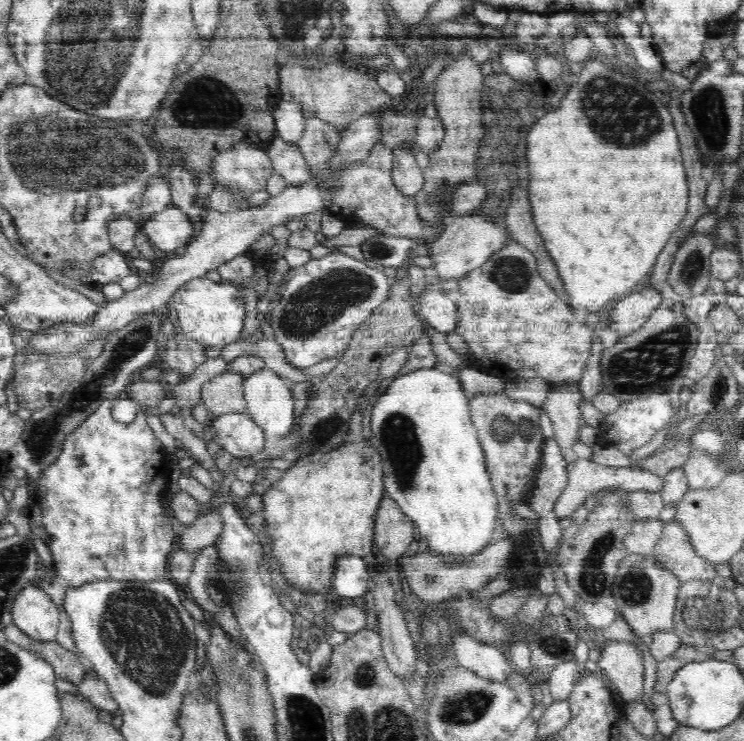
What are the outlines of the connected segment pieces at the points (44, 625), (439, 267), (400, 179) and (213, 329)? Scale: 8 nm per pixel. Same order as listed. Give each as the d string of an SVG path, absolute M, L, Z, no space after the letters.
M28 584L18 593L11 609L13 624L24 634L42 642L56 641L60 613L45 591Z
M474 212L466 216L450 216L446 218L444 227L437 233L436 239L428 243L433 260L432 267L438 272L440 281L461 282L468 272L480 268L490 256L504 247L508 239L511 238L504 222L492 222L491 218L485 218L483 214Z
M408 147L393 149L393 175L394 186L408 197L420 192L424 186L423 163L420 162L414 151Z
M194 278L174 292L170 305L178 315L183 335L196 341L198 345L209 348L214 354L240 339L246 314L241 296L242 291L224 279L221 283L216 283L207 278Z

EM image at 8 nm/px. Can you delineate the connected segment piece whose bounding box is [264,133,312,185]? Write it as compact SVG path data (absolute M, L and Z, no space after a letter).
M278 133L265 145L275 174L284 178L288 185L301 185L312 178L304 155L296 144L286 143Z

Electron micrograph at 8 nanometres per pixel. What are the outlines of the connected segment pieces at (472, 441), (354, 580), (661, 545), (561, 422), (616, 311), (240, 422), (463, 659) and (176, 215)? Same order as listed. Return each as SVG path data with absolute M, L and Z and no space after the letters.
M437 366L392 379L386 392L374 399L371 416L374 436L368 438L381 458L386 494L410 517L420 536L426 538L429 552L451 562L465 562L482 554L499 532L496 516L500 501L492 487L486 457L471 421L469 400L460 379L441 372Z
M340 556L334 566L333 597L356 600L368 589L367 564L359 556Z
M675 518L664 524L663 535L653 548L652 555L681 583L688 580L712 582L716 578L714 565L695 554L689 536Z
M579 382L556 384L543 409L549 415L554 429L553 439L558 443L566 463L576 462L572 445L579 439L579 430L583 426L580 403L584 395L580 393Z
M651 286L635 290L612 305L608 320L610 329L616 331L619 337L630 336L642 327L661 302L662 295Z
M245 412L221 415L214 426L217 442L236 460L256 456L264 448L264 431Z
M458 633L451 638L451 652L460 667L493 681L503 681L514 666L494 644L484 644L468 633Z
M170 204L164 210L153 214L148 221L142 222L140 230L148 237L152 244L153 251L159 251L161 259L170 257L176 253L176 249L187 246L186 244L196 234L198 224L194 224L189 220L189 216L177 206Z

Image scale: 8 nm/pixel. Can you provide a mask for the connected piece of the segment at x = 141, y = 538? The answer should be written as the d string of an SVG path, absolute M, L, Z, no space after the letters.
M111 400L100 402L96 412L88 419L84 420L72 434L66 436L64 444L62 444L62 452L58 454L56 462L42 474L39 481L38 492L31 496L31 501L36 501L42 507L42 521L44 521L44 529L51 536L49 548L51 557L53 558L53 568L57 571L59 580L65 586L77 587L86 584L89 581L97 580L140 580L153 581L156 579L169 578L169 561L172 552L176 548L176 540L178 536L174 533L170 518L164 514L164 509L160 505L160 497L165 493L168 495L175 489L175 474L177 466L175 462L167 459L168 452L160 443L160 440L154 435L148 423L146 423L147 414L144 411L138 411L138 414L132 423L125 425L119 423L112 418L111 410L113 404Z

